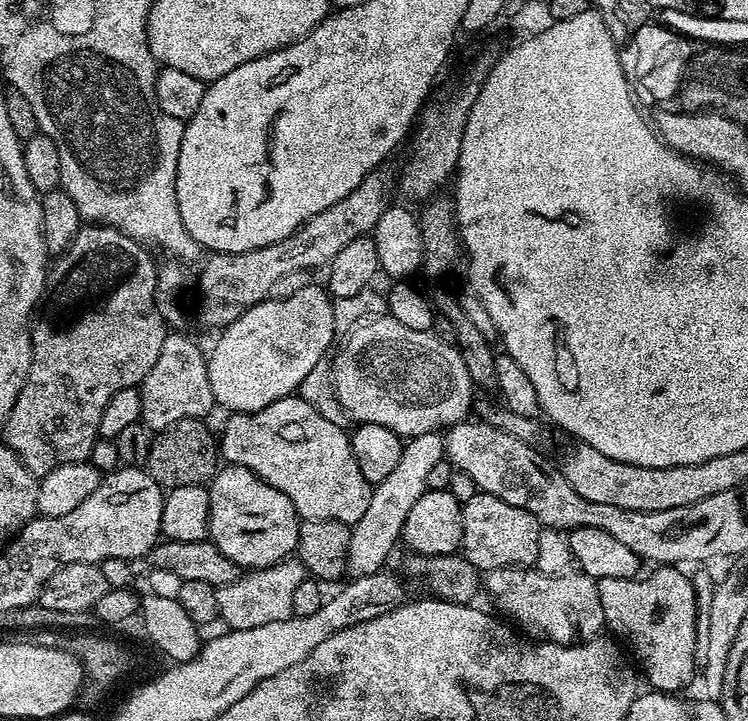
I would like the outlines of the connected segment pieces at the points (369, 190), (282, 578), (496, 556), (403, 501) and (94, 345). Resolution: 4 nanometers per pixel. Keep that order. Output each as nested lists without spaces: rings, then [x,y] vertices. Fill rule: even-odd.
[[[381,166],[373,170],[353,192],[346,194],[346,198],[342,198],[342,202],[334,202],[334,206],[322,210],[322,214],[314,214],[314,218],[305,222],[293,236],[282,238],[282,242],[274,242],[270,246],[262,246],[258,250],[217,252],[209,255],[207,257],[209,260],[205,262],[204,269],[198,272],[201,322],[208,328],[223,330],[228,327],[230,322],[239,318],[243,312],[250,310],[250,306],[261,304],[263,300],[269,299],[270,286],[274,282],[278,282],[278,278],[282,278],[285,274],[291,272],[313,270],[312,268],[320,267],[320,269],[323,269],[331,264],[332,260],[338,258],[339,252],[347,244],[354,242],[354,238],[371,233],[372,227],[378,222],[378,218],[382,218],[382,214],[390,207],[391,200],[388,199],[392,196],[392,188],[394,192],[394,172],[392,176],[388,166]]]
[[[296,558],[271,564],[269,568],[253,568],[245,571],[234,582],[217,587],[220,616],[229,623],[231,629],[238,630],[266,626],[266,622],[287,620],[292,615],[290,598],[294,598],[294,589],[304,579],[306,579],[304,565]]]
[[[477,491],[470,502],[462,505],[462,556],[484,574],[495,568],[535,565],[541,531],[534,514],[510,506],[510,502],[502,502],[502,498],[489,492]]]
[[[439,431],[411,437],[405,443],[397,467],[389,473],[389,477],[373,487],[365,513],[351,525],[345,572],[349,579],[365,577],[385,567],[384,562],[403,535],[406,515],[410,514],[411,507],[429,489],[427,475],[430,474],[431,467],[444,457],[444,436]]]
[[[92,222],[81,227],[80,233],[74,238],[74,242],[70,242],[67,250],[51,265],[46,276],[46,291],[35,309],[34,319],[30,324],[32,361],[30,362],[28,377],[14,402],[14,410],[10,410],[8,421],[2,430],[3,443],[7,444],[10,450],[14,450],[14,454],[18,454],[18,458],[32,471],[33,476],[39,478],[50,474],[50,470],[54,470],[63,464],[87,461],[90,450],[98,439],[100,419],[102,418],[102,410],[106,410],[106,402],[110,402],[110,398],[114,398],[114,394],[118,390],[135,388],[143,384],[146,374],[150,374],[150,370],[154,370],[154,362],[158,362],[158,354],[162,354],[162,342],[166,335],[166,327],[155,308],[158,264],[157,261],[152,261],[151,254],[153,255],[145,245],[139,244],[125,232],[119,232],[116,228],[109,228],[106,224]]]

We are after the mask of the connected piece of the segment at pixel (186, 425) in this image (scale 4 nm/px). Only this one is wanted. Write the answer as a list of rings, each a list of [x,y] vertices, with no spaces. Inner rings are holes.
[[[182,418],[174,422],[174,426],[166,426],[162,431],[155,433],[150,446],[150,458],[148,459],[146,470],[154,482],[158,482],[161,488],[177,488],[178,486],[194,486],[195,484],[207,485],[218,471],[218,440],[210,429],[204,425],[205,421],[200,418]]]

